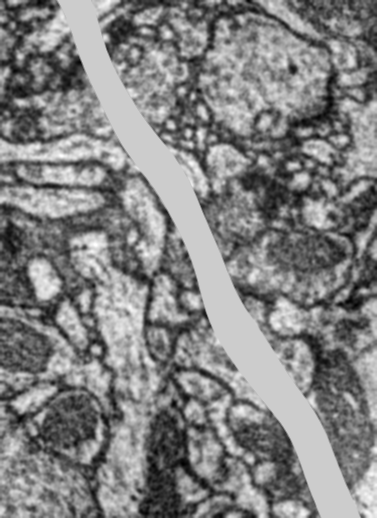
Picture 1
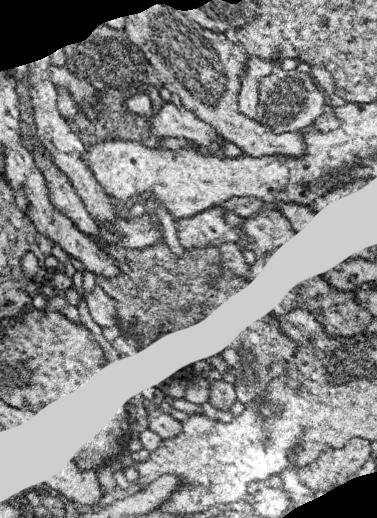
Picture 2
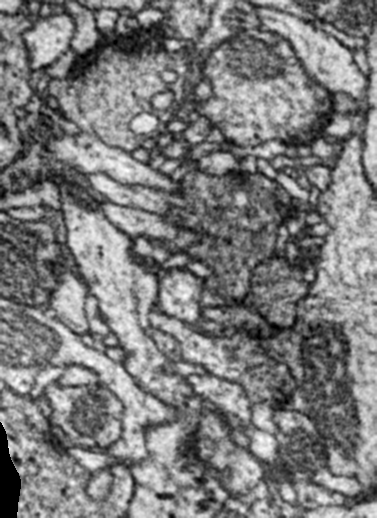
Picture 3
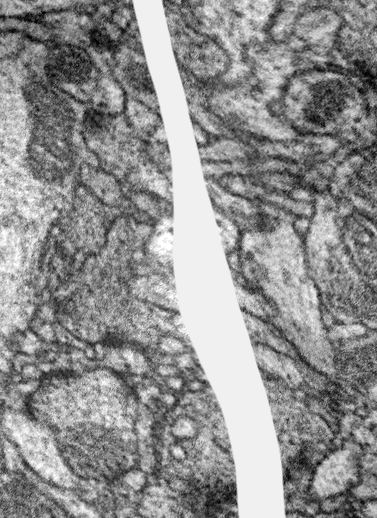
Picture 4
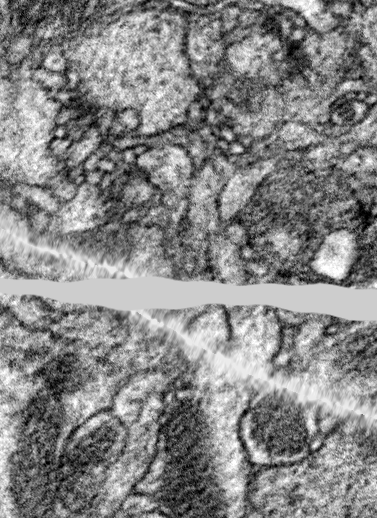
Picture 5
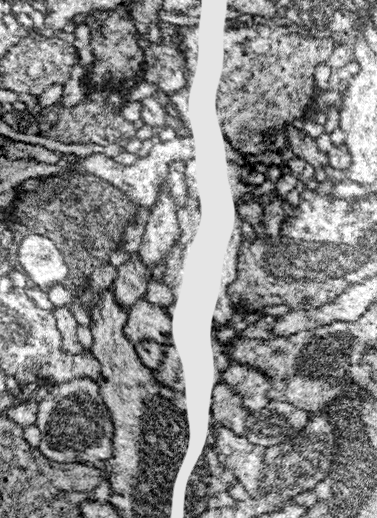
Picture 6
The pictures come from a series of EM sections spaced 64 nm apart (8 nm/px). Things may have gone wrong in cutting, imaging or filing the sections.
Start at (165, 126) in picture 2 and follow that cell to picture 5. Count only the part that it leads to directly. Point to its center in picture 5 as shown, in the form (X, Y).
(308, 337)

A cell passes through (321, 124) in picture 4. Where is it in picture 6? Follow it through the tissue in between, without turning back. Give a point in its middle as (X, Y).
(76, 421)

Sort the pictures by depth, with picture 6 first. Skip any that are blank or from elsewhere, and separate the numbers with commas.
6, 5, 1, 2, 3, 4

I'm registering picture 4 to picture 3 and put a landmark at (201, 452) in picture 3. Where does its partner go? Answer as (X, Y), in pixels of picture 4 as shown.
(199, 55)

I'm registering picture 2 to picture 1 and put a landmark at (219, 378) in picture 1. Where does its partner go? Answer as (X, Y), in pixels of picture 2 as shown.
(322, 286)

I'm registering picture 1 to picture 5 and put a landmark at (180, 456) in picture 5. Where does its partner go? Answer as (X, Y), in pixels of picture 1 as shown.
(164, 474)

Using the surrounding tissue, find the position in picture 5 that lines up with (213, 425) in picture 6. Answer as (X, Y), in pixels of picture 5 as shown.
(158, 428)

